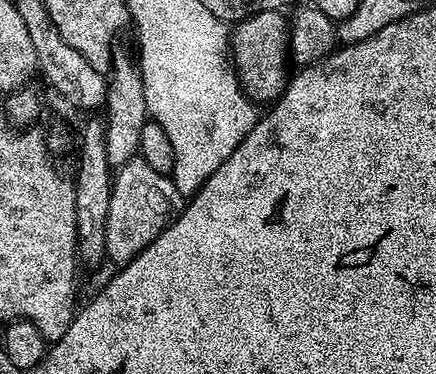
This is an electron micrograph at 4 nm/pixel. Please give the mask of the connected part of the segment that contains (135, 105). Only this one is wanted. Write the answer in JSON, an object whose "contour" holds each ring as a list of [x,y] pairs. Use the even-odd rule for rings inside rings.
{"contour":[[[120,44],[112,47],[112,64],[110,73],[106,78],[106,109],[103,111],[102,121],[104,124],[106,156],[112,168],[124,166],[131,158],[139,155],[142,128],[150,119],[146,108],[146,100],[144,99],[144,85],[142,84],[137,59],[133,55],[131,58],[120,47]]]}

